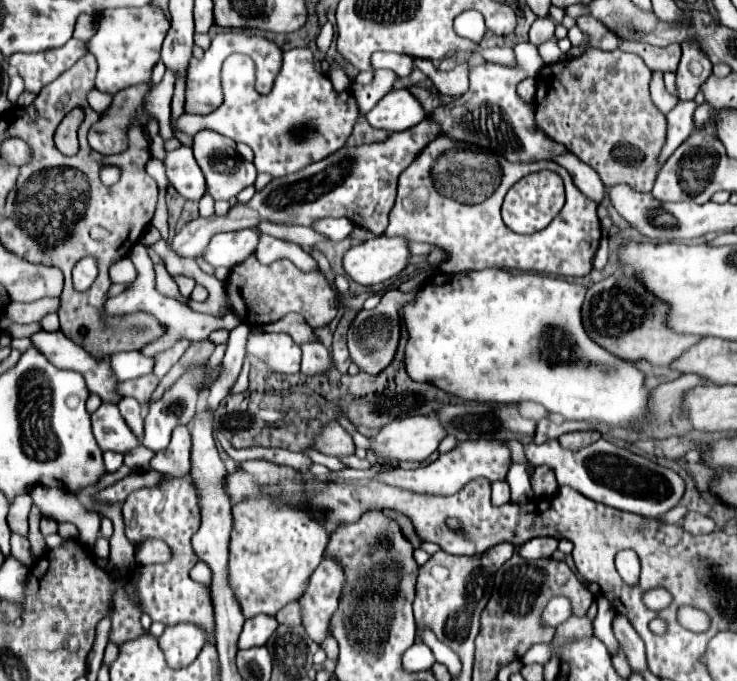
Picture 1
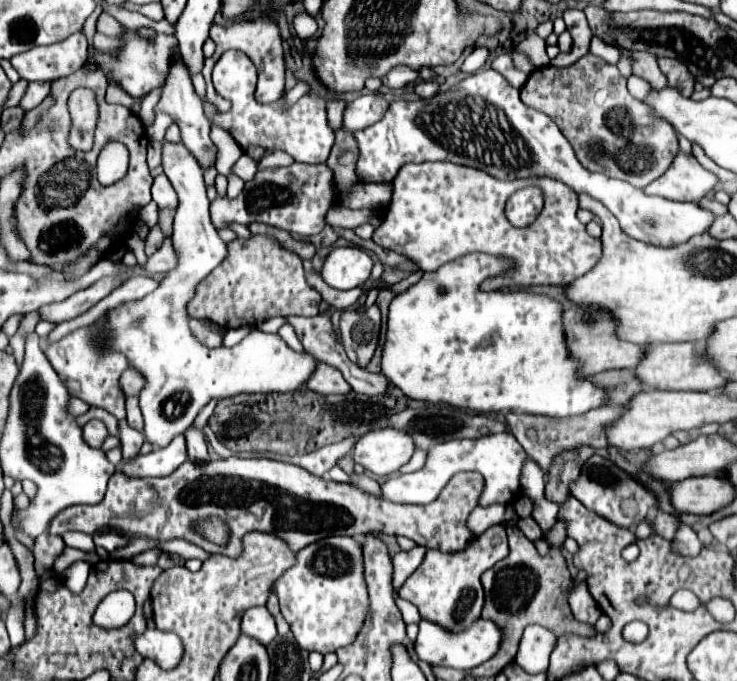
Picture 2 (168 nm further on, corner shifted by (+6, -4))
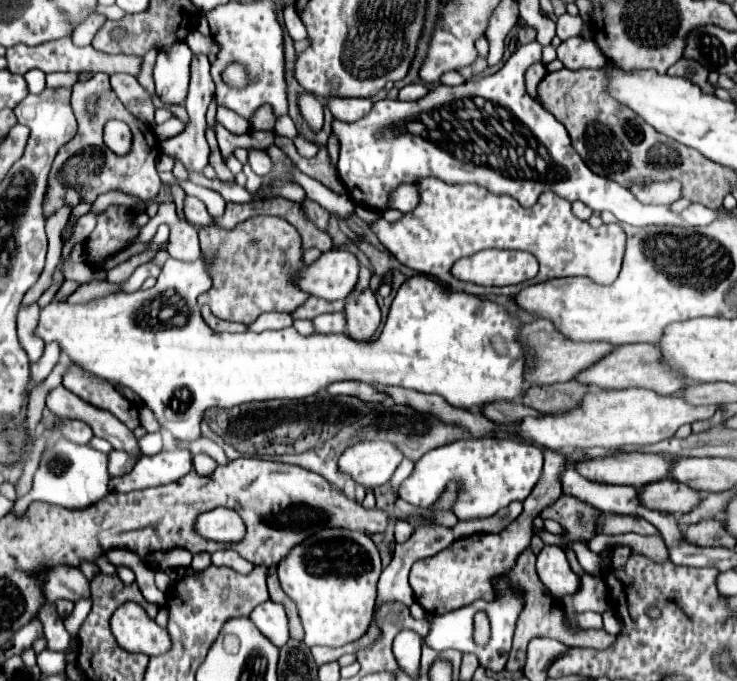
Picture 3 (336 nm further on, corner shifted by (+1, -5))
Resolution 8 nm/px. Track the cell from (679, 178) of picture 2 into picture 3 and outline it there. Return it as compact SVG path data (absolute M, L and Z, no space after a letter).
M676 180L656 182L656 184L646 184L646 186L632 186L630 192L642 204L672 204L680 198L680 184Z

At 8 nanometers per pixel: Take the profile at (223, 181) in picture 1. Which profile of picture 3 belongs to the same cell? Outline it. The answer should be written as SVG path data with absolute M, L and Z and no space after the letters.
M250 150L248 164L258 176L266 176L268 172L272 172L272 158L264 150Z

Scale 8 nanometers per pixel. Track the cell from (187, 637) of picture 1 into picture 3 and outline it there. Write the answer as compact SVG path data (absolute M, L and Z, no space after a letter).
M122 604L110 620L116 642L128 652L142 652L148 656L170 650L170 636L160 628L140 604Z

